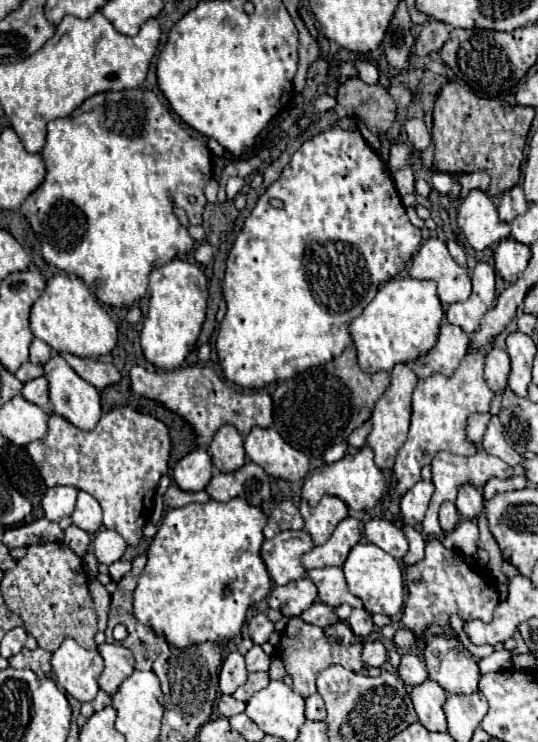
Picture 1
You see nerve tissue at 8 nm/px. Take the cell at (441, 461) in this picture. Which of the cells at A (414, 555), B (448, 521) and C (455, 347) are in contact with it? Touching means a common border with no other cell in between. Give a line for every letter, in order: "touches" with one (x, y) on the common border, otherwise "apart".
A: touches (422, 533)
B: touches (437, 515)
C: apart

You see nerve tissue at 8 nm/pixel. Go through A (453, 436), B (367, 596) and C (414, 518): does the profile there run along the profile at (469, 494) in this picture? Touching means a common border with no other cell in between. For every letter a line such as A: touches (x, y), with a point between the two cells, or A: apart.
A: apart
B: apart
C: apart

